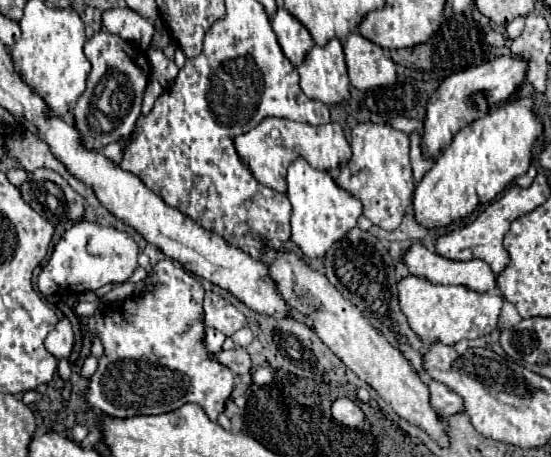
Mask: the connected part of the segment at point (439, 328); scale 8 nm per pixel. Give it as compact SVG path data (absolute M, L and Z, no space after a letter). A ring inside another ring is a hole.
M407 276L397 284L397 288L401 312L407 316L411 330L423 342L435 342L435 338L439 338L443 344L453 346L463 338L469 340L491 334L503 306L503 298L495 292L475 292L465 286L441 286L421 276Z

